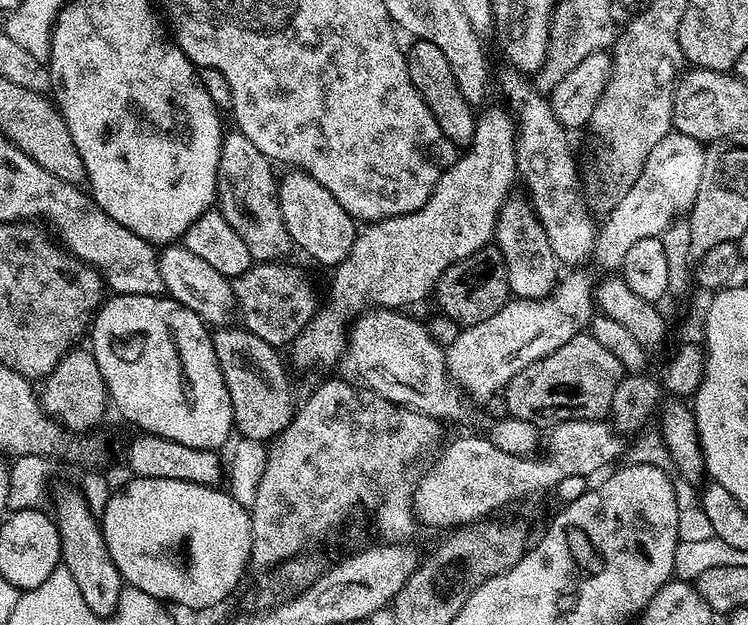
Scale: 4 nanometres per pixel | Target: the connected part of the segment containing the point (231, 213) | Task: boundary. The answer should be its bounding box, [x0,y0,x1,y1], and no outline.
[216,130,294,262]

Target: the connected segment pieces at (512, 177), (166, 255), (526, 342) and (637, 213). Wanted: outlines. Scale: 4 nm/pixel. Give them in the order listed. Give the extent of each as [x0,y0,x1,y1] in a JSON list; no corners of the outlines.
[[292,107,517,368],[158,242,237,326],[445,270,594,402],[591,130,705,270]]

